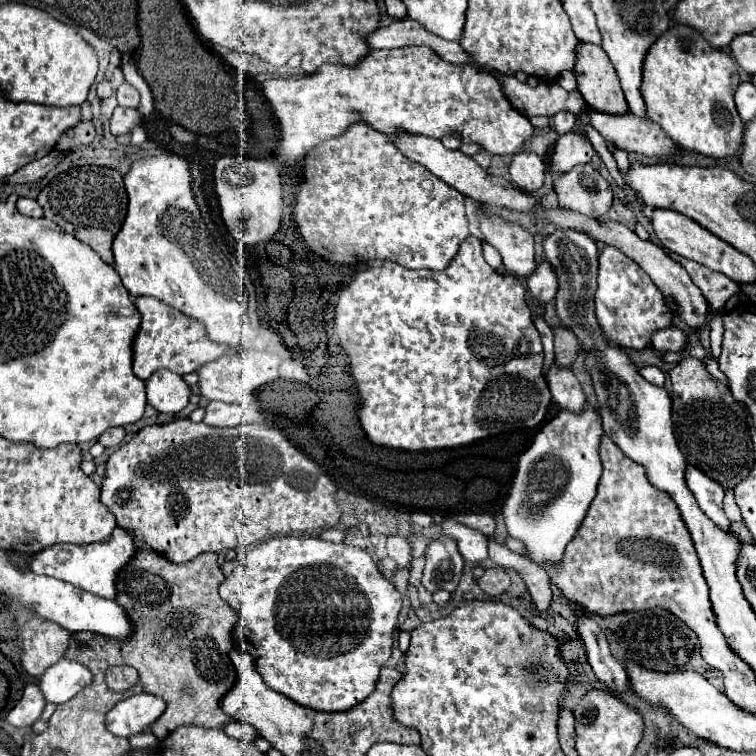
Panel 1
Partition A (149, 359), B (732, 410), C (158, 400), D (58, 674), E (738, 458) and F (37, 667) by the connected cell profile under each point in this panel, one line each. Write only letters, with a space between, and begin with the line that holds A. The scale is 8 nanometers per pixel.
A
B E
C
D
F

